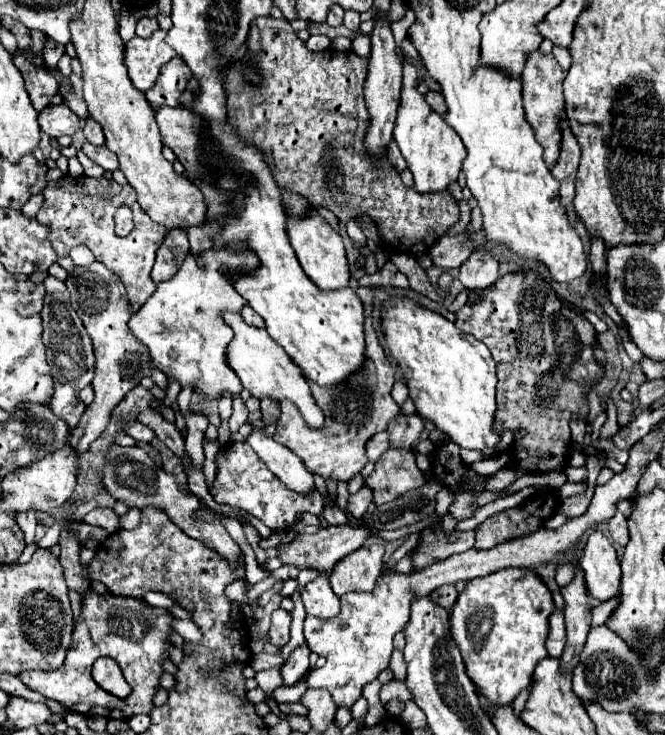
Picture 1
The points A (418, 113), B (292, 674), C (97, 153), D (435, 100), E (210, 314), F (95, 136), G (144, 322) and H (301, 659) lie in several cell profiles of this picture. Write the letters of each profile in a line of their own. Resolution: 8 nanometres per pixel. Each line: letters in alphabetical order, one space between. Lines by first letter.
A
B H
C
D
E G
F

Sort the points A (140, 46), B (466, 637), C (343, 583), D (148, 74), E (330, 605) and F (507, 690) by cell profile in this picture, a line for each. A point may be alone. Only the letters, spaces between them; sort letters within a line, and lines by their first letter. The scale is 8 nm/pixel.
A D
B F
C
E

